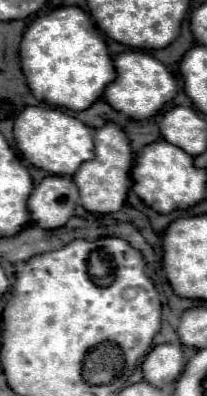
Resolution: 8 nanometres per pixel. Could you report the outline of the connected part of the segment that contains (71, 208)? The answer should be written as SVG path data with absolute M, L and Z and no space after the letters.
M47 175L29 197L31 219L43 229L63 227L75 213L79 189L67 175Z

